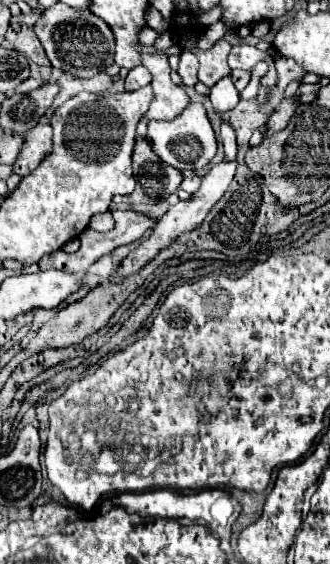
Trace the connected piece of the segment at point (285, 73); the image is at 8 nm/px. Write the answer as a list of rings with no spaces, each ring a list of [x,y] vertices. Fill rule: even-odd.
[[[278,58],[276,60],[276,70],[278,70],[278,84],[276,84],[276,90],[284,92],[284,88],[296,80],[296,82],[302,82],[306,70],[294,60],[294,58]]]

